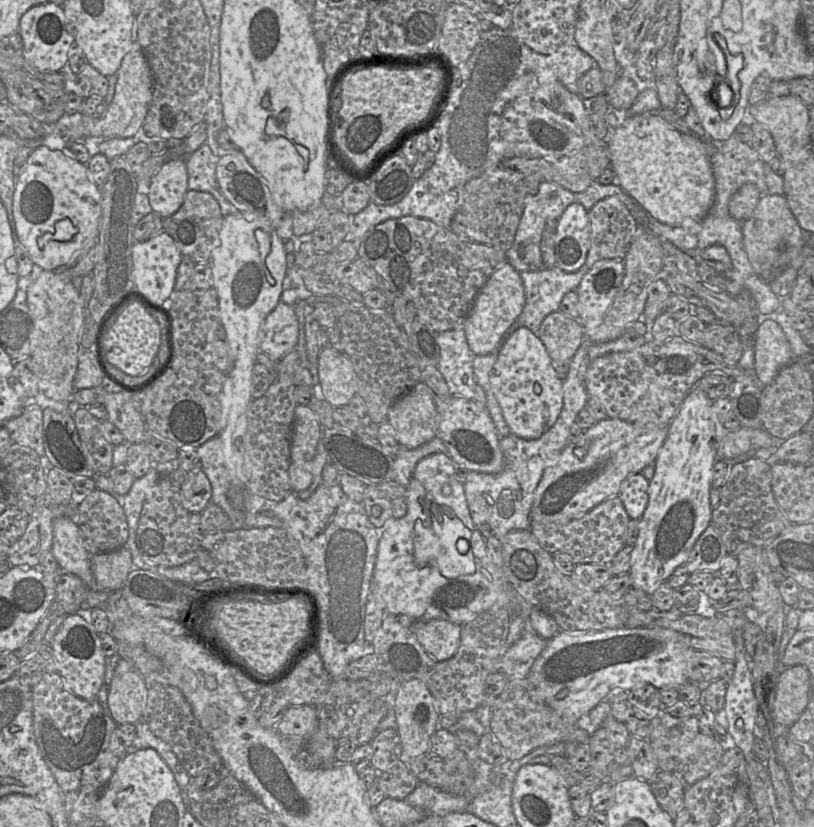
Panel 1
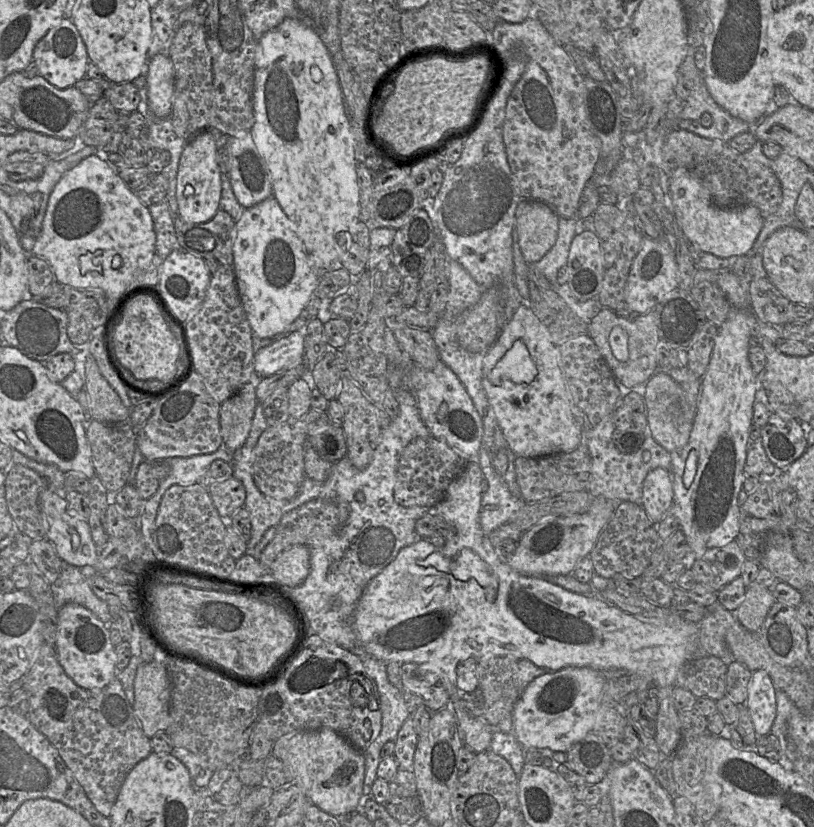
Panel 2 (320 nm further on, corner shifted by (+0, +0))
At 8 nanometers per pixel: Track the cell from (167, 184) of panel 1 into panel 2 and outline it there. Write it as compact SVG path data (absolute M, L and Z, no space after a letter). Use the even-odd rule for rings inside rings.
M209 130L200 131L188 140L180 158L176 198L178 214L185 222L203 223L220 209L221 173L216 158L216 144Z

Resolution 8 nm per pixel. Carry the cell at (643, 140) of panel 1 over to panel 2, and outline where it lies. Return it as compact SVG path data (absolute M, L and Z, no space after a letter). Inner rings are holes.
M682 167L676 169L669 178L669 192L680 229L700 251L721 258L750 253L764 220L757 207L740 205L722 208L716 205L702 180Z

